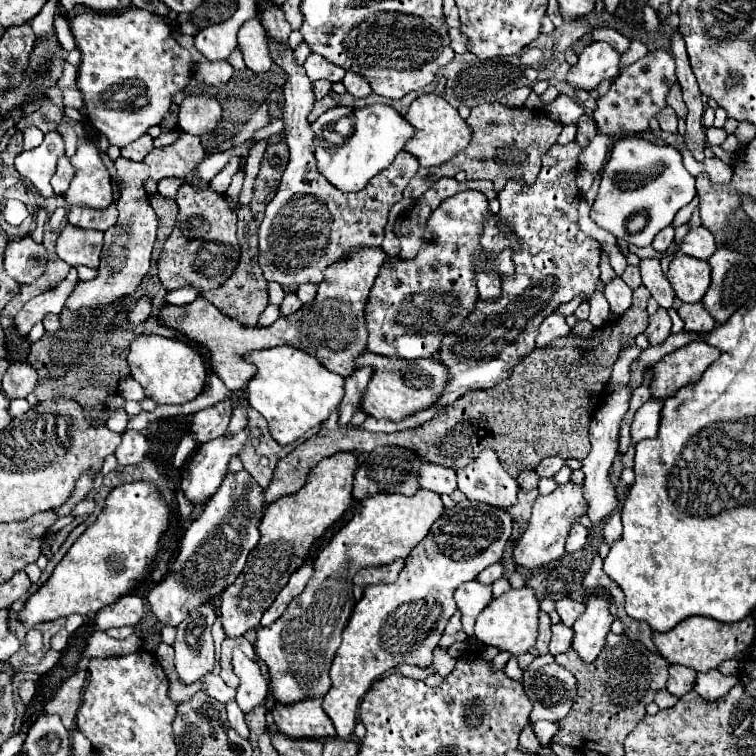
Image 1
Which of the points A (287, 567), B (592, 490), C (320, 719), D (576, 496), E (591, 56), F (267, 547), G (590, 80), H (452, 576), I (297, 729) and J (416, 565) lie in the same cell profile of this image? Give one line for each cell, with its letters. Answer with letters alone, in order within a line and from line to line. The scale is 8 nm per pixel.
A F
B
C I
D
E G
H J

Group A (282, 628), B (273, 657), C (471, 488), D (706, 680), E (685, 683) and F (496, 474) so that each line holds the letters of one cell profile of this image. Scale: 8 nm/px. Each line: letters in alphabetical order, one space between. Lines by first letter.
A B
C F
D
E

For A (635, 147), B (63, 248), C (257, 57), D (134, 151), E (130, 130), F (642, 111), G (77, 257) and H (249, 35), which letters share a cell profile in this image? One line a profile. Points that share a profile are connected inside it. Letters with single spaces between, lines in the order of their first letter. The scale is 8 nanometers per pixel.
A
B G
C H
D
E
F

